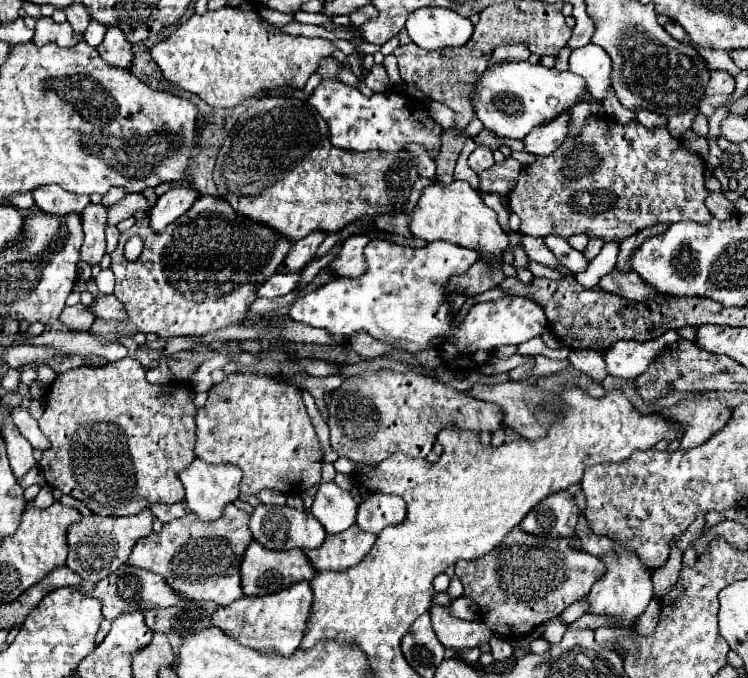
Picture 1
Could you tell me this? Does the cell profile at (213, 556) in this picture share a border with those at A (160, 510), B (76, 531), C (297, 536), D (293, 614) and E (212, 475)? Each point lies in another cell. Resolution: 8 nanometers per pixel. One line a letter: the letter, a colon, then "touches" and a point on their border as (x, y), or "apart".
A: touches (175, 519)
B: touches (135, 544)
C: touches (250, 529)
D: touches (231, 602)
E: touches (214, 519)

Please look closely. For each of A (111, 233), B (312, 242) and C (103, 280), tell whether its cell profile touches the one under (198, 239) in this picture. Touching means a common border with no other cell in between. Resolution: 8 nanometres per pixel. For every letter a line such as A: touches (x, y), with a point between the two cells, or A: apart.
A: touches (117, 244)
B: touches (284, 257)
C: touches (114, 279)

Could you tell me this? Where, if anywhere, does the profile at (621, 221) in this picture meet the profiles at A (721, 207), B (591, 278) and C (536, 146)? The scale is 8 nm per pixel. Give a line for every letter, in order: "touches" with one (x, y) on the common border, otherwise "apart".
A: touches (707, 207)
B: touches (612, 241)
C: touches (553, 150)

